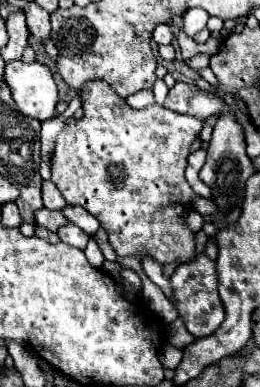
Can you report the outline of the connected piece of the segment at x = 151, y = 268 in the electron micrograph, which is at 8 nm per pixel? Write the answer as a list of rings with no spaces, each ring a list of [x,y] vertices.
[[[148,255],[140,258],[140,264],[142,264],[144,274],[146,274],[154,284],[158,284],[158,286],[160,286],[160,289],[172,303],[176,303],[176,300],[172,297],[173,294],[170,278],[166,278],[166,276],[162,274],[162,265]]]

